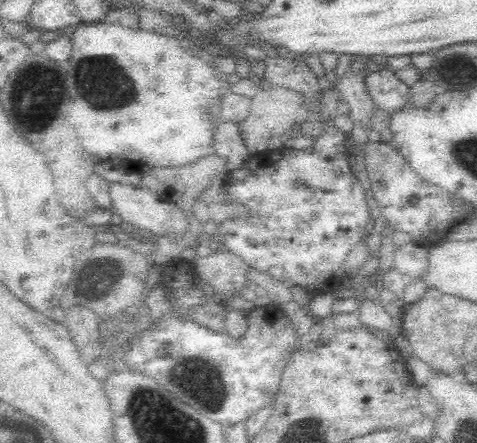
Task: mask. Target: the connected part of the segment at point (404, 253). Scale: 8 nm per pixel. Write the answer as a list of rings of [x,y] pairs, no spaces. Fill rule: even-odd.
[[[409,239],[400,240],[400,244],[408,242],[406,246],[396,250],[396,270],[406,276],[405,280],[412,282],[412,280],[422,279],[422,274],[428,270],[428,248],[422,248],[422,244],[416,244]]]

